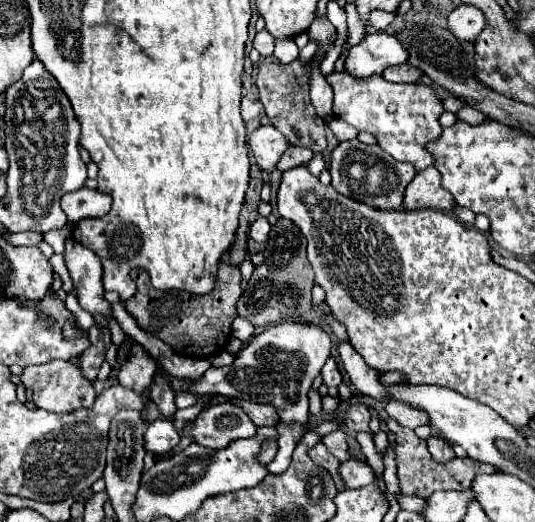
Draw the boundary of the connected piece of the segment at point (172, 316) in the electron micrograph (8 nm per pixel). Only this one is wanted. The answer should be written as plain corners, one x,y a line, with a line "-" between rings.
222,261
216,277
216,287
208,295
190,295
184,291
158,291
148,285
146,273
132,273
138,289
136,293
124,301
124,307
134,317
140,329
146,333
152,333
152,319
154,319
154,335
162,339
166,345
170,345
178,355
184,357
212,357
212,353
224,351
224,347
230,341
232,333
232,321
236,317
236,303
242,293
240,289
240,271
238,267

